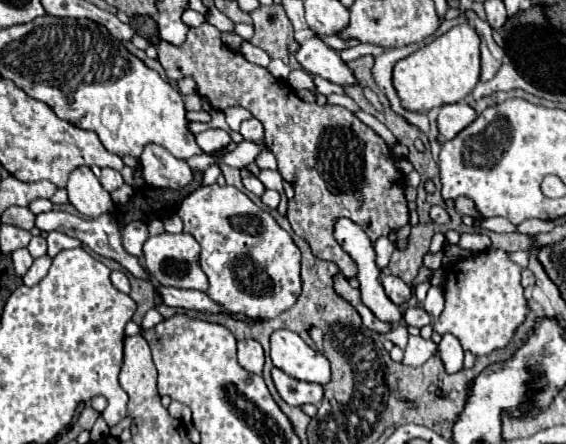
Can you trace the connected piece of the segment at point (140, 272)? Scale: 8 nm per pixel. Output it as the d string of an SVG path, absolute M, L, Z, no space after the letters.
M49 211L49 213L41 213L37 215L37 221L35 225L41 229L41 231L59 231L59 233L65 233L69 237L75 237L79 239L83 245L89 245L89 249L93 249L95 253L103 255L103 257L109 257L109 259L115 259L117 263L121 263L133 277L137 279L149 279L149 273L147 269L141 265L141 261L133 255L129 255L123 245L121 245L121 239L119 239L119 227L117 227L117 221L111 217L111 215L101 215L101 217L95 217L95 219L85 219L85 217L77 217L77 215L71 215L71 213L65 213L65 211Z

